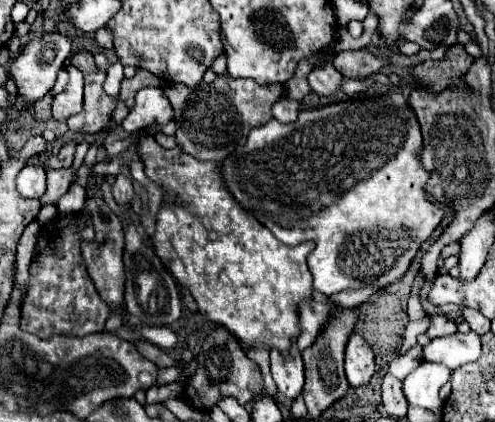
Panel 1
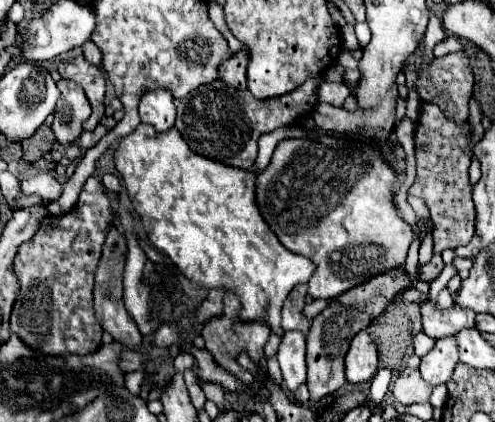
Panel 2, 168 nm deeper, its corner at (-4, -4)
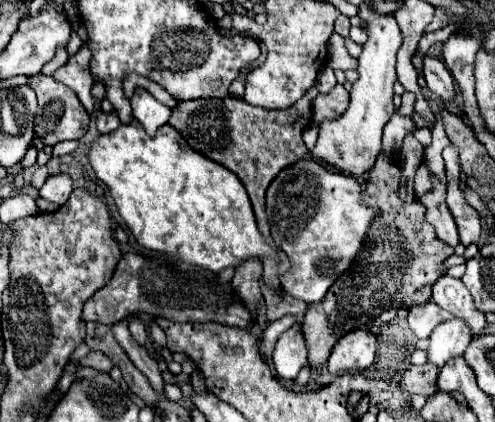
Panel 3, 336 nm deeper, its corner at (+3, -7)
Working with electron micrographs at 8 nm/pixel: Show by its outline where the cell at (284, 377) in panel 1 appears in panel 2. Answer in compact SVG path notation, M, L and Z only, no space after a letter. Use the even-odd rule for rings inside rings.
M287 331L285 337L281 339L281 345L277 351L277 361L281 365L283 381L289 391L295 391L299 385L303 385L307 379L305 335L297 333L297 331Z

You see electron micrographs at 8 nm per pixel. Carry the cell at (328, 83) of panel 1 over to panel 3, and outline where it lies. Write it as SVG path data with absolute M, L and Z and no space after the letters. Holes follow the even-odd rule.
M338 84L332 92L328 94L318 94L312 102L312 112L314 112L314 120L316 122L324 122L324 120L334 120L340 114L346 112L350 102L350 96L346 92L346 88L342 84Z

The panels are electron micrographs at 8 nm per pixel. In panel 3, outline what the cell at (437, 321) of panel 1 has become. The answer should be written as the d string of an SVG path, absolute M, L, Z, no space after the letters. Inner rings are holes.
M428 302L428 304L420 306L420 308L410 308L408 310L408 324L410 324L412 332L418 338L428 338L438 324L442 324L442 322L446 322L450 318L454 318L454 316L450 312L446 312L446 310L442 310L434 302Z

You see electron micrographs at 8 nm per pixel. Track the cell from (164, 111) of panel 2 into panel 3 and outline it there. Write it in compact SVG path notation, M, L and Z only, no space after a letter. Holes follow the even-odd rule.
M136 88L132 96L132 114L144 126L148 136L154 136L160 126L164 126L172 114L172 110L160 104L148 90Z

